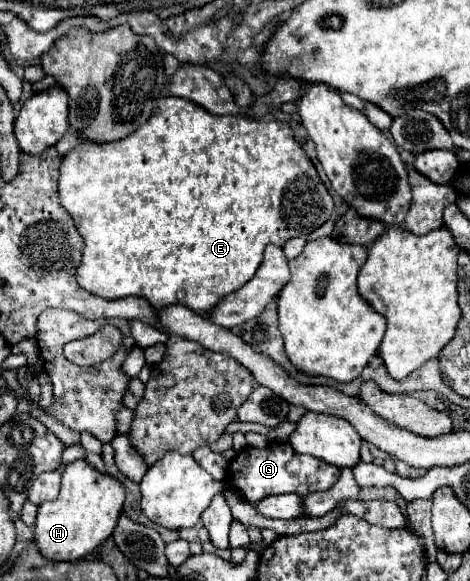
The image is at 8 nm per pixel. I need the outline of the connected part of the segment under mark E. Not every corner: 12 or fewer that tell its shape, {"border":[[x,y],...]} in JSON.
{"border":[[160,97],[62,157],[78,283],[206,313],[334,201],[288,123]]}

